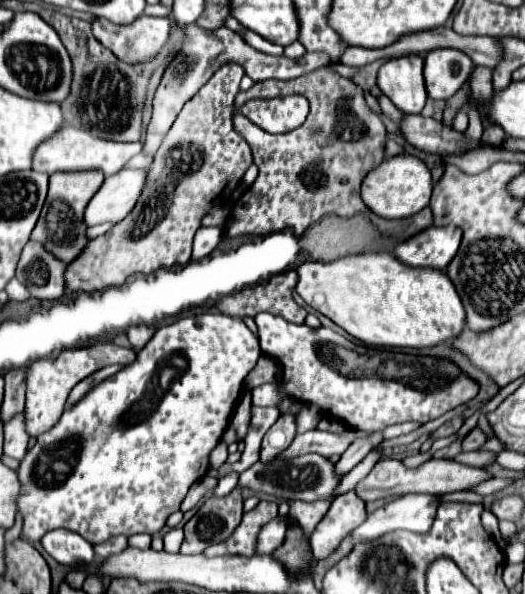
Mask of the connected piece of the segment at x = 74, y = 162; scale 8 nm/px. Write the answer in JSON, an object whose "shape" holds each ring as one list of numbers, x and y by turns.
{"shape":[[64,126,58,134,54,134,52,138,48,138,46,142,42,142,34,154,34,170,38,172,46,172,46,174,54,174,54,172,84,172,84,170,102,170,104,176,112,176,116,172,120,172,126,162,136,156,142,150,142,142,132,142,132,144,124,144,124,142,110,142,110,140,100,140,94,138,90,132,86,130,78,130,74,126]]}

